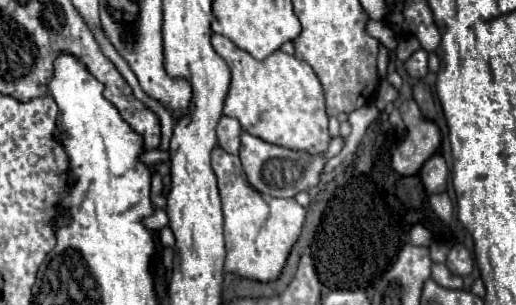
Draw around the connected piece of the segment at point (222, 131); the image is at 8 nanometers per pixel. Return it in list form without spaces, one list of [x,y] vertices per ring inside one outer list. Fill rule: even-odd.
[[[222,116],[220,122],[218,122],[218,128],[216,128],[216,136],[218,136],[218,146],[230,154],[238,154],[238,148],[240,148],[240,122],[236,118],[230,118],[230,116]]]

